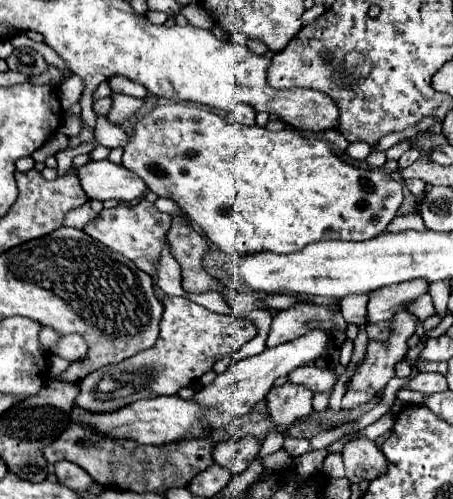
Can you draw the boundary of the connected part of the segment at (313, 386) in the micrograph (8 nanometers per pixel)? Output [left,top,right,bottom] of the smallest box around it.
[289,366,339,392]

